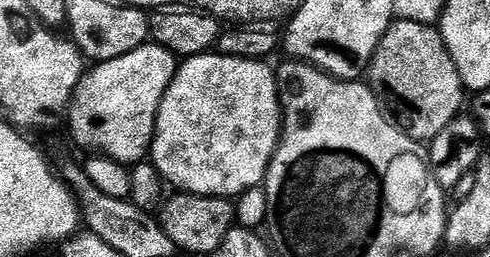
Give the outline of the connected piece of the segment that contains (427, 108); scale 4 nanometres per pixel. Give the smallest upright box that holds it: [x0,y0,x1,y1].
[365,20,465,144]

